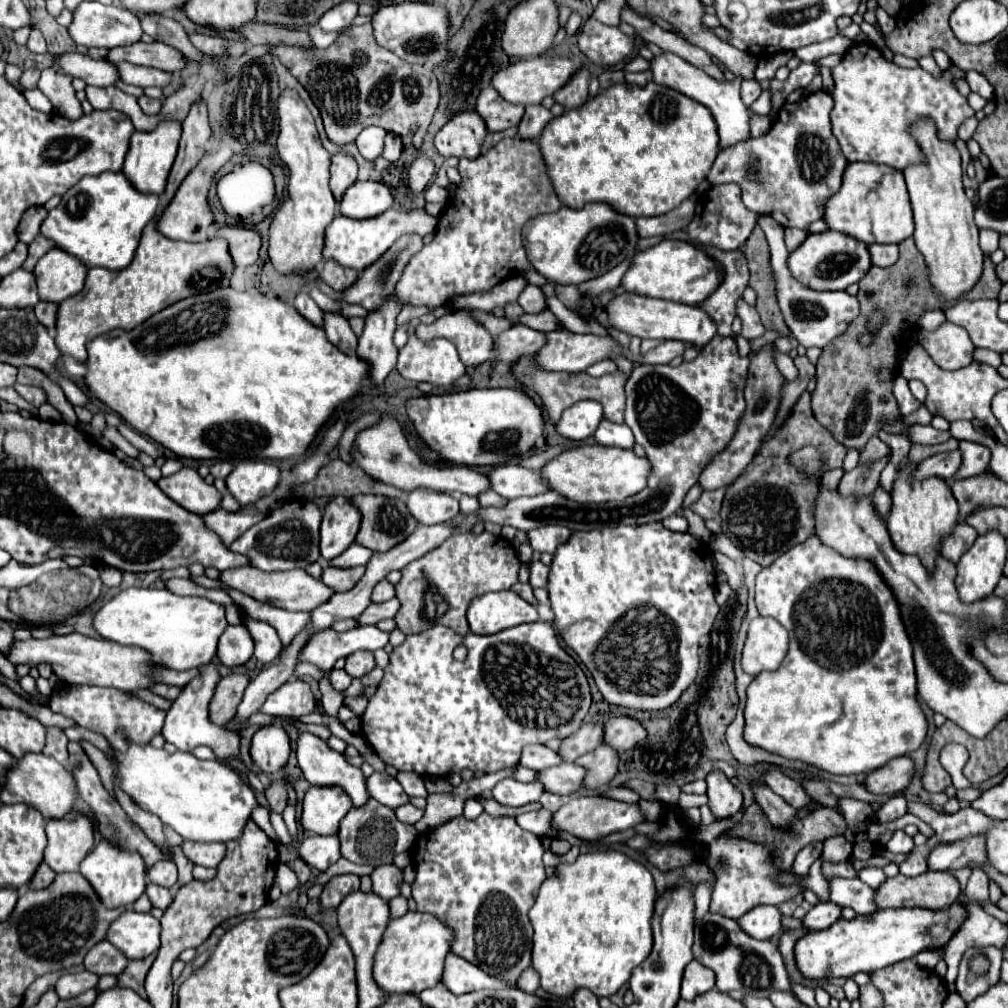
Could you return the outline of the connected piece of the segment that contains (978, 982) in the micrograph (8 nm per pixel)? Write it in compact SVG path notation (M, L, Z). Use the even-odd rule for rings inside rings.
M994 946L985 948L983 953L990 960L990 968L984 974L974 974L970 970L970 960L978 954L976 950L968 950L960 962L960 972L956 980L956 990L962 996L964 1002L972 1002L976 996L984 994L990 986L994 986L1000 980L1000 964L1002 964L1002 952L994 950Z

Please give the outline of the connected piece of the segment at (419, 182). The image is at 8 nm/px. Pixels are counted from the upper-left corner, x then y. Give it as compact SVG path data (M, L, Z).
M420 156L414 160L414 164L410 166L408 174L410 174L410 186L414 192L422 192L430 182L432 182L432 176L434 176L436 168L434 168L434 162L426 156Z

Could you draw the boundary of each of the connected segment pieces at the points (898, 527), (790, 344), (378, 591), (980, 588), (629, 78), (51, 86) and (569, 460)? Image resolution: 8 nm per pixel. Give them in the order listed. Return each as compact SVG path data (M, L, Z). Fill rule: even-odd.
M906 460L902 464L902 470L898 470L898 478L890 490L892 510L886 516L886 524L894 546L904 554L918 554L924 566L932 570L934 556L938 554L938 538L942 538L942 534L950 534L958 518L958 500L954 498L950 484L946 480L938 476L918 480L914 476L916 468L916 462Z
M790 333L787 337L779 337L774 342L774 347L780 353L789 353L792 349L798 347L798 341Z
M382 580L378 582L378 586L374 588L374 594L372 594L372 602L386 602L390 598L396 596L396 588L394 584L390 584L388 580Z
M998 530L980 534L958 562L956 586L962 602L974 602L994 592L1006 562L1006 538Z
M646 70L646 72L626 72L626 82L630 82L630 84L642 86L642 84L648 84L650 80L652 80L650 70Z
M44 68L38 88L46 94L46 98L52 102L54 110L68 118L68 120L76 120L82 118L82 106L76 98L76 90L72 86L72 76L58 72L58 68Z
M582 444L572 450L564 450L554 460L550 460L542 474L546 476L550 488L574 502L620 502L644 490L652 472L650 460L636 456L632 450L608 448L600 444Z

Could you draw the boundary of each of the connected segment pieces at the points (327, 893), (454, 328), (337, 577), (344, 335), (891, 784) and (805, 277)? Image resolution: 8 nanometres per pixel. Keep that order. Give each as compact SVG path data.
M340 874L340 876L334 876L326 884L326 888L324 888L322 896L320 896L322 906L336 908L346 894L350 894L350 892L354 892L358 888L360 888L360 878L356 874Z
M452 310L434 324L418 324L414 336L418 340L450 340L456 346L464 366L478 366L492 358L494 336L472 316L470 310Z
M326 566L322 572L322 582L326 582L326 586L334 588L336 592L342 592L342 590L350 590L350 586L354 586L354 582L358 582L362 574L364 574L364 566L354 566L354 568Z
M324 312L324 330L332 344L340 346L346 354L356 354L356 334L352 332L348 320L338 312Z
M910 756L894 758L886 766L874 770L866 778L866 786L874 794L894 794L900 790L906 790L916 776L916 766Z
M832 230L806 236L806 240L794 252L788 254L786 264L792 276L812 290L846 290L846 286L860 282L872 266L864 242L858 242L850 236Z

